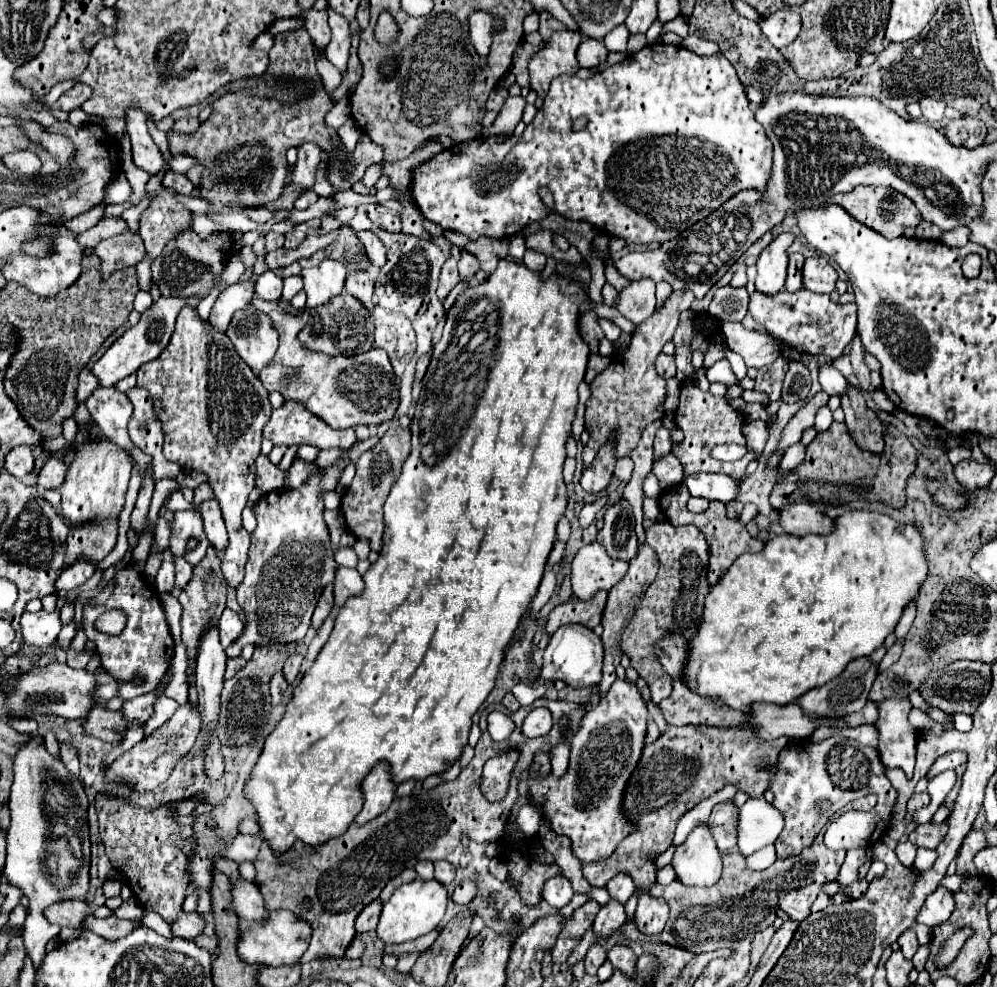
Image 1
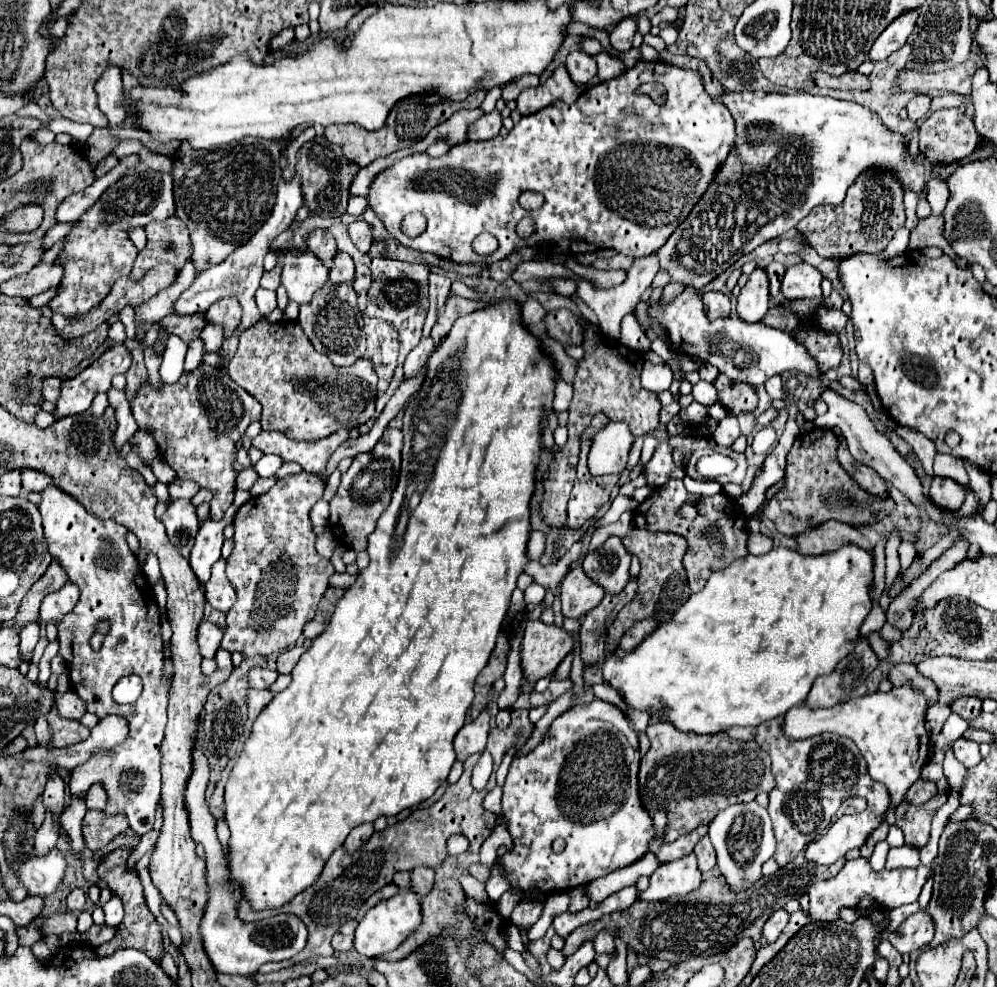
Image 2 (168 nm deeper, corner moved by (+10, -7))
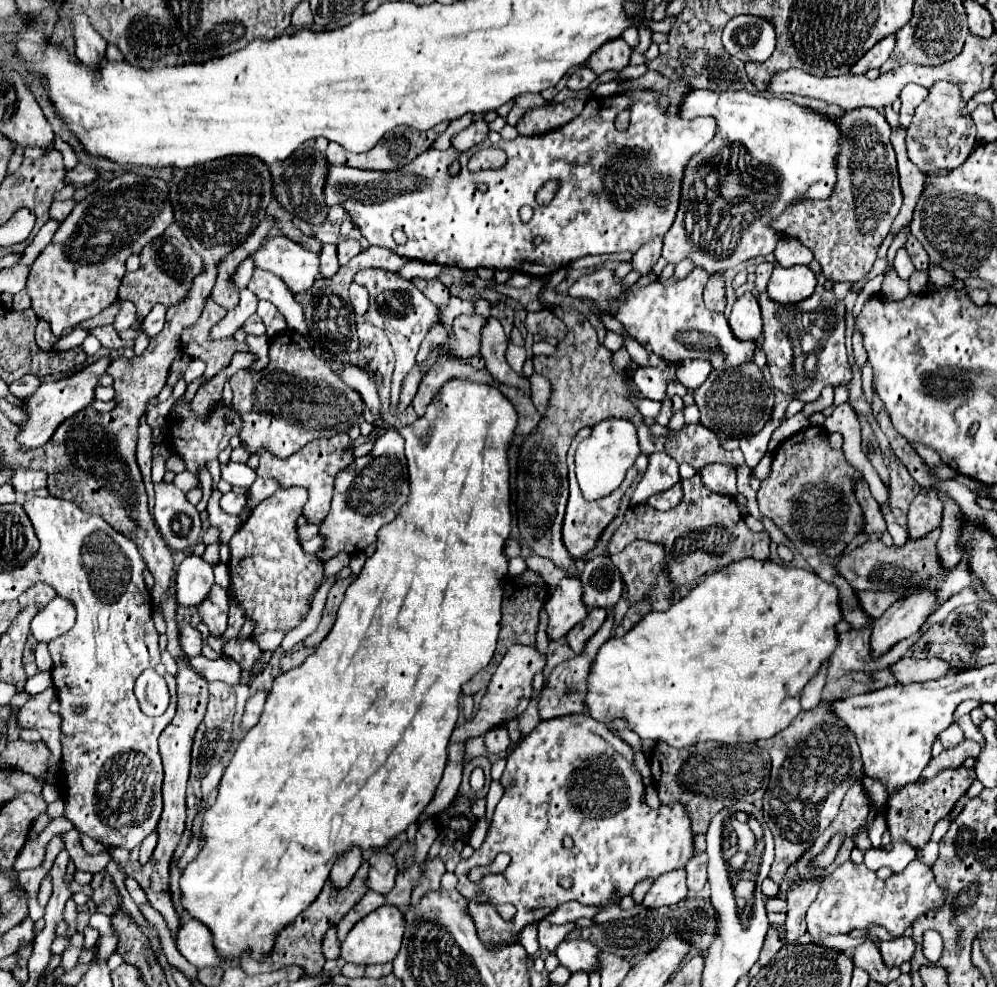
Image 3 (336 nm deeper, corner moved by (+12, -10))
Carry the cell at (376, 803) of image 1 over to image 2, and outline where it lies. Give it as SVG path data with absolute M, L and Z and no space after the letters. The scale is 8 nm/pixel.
M363 824L363 826L357 826L355 830L351 830L351 834L347 836L345 844L343 844L343 850L347 854L353 854L357 852L373 834L373 824Z

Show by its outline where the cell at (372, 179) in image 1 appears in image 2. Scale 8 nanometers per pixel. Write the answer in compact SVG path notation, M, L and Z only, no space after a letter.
M355 196L355 198L349 200L347 214L351 214L351 216L363 216L365 214L365 206L367 206L367 200L363 196Z

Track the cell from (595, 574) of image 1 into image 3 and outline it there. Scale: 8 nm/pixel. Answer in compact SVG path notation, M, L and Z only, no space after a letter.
M565 577L557 585L557 589L551 593L551 599L547 601L547 613L549 613L549 639L559 639L567 635L577 623L581 623L589 609L581 601L583 589L579 577Z

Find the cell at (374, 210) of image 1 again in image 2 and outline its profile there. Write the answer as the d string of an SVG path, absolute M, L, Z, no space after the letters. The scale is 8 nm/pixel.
M359 220L359 222L349 224L347 226L347 232L349 232L349 238L353 240L353 244L361 252L367 252L371 248L371 226L365 220Z

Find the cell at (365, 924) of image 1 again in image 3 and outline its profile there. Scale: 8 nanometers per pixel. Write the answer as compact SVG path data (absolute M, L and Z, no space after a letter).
M331 927L323 937L323 955L327 959L339 959L339 955L341 955L341 943L337 939L337 929L335 927Z

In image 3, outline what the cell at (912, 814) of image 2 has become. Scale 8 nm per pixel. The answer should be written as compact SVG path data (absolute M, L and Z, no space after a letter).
M961 765L959 769L941 771L931 781L915 781L915 783L909 783L903 789L899 789L887 803L887 825L891 831L891 841L909 843L915 849L925 847L927 841L931 839L935 821L945 817L945 813L947 815L951 813L957 799L965 795L965 791L973 783L973 779L975 779L975 771Z

